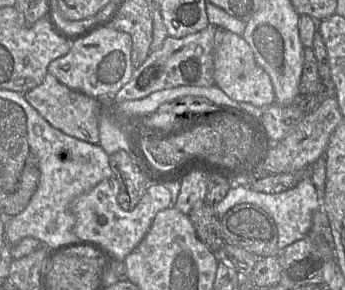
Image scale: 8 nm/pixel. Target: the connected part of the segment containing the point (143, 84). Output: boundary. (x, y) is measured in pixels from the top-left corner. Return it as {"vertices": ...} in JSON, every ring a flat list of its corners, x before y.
{"vertices":[[209,24,205,29,189,34,182,38,167,36,162,46,153,52,150,52,146,60,137,68,134,68,131,79,113,96,111,103,108,102,109,110,114,110,112,104,120,104,126,100,142,99,151,93,163,89,173,88,181,85,205,86,215,85,213,78,213,44,217,26]]}

